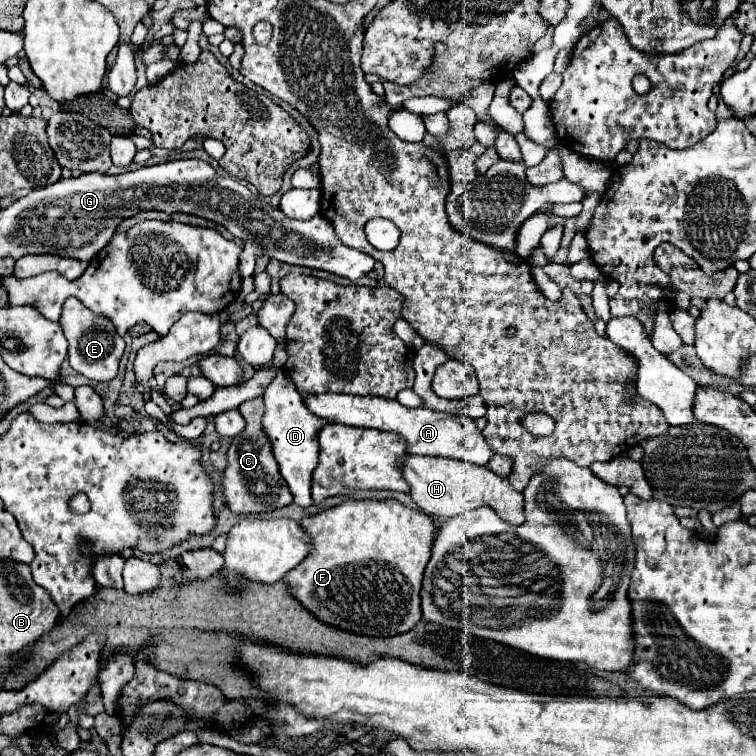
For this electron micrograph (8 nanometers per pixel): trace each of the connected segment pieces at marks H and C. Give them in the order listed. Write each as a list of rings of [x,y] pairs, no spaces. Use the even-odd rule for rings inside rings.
[[[406,456],[404,478],[410,484],[412,500],[432,518],[444,522],[448,518],[458,516],[460,512],[474,510],[480,506],[490,506],[502,520],[510,524],[524,522],[524,496],[514,490],[508,478],[496,476],[486,466],[466,464],[464,460],[448,460],[448,458],[430,458],[430,456]]]
[[[262,396],[242,402],[238,410],[246,420],[246,428],[232,440],[232,446],[228,450],[228,468],[224,470],[226,506],[234,514],[262,514],[292,504],[290,490],[286,488],[286,482],[278,472],[278,462],[270,452],[270,440],[266,440],[266,432],[262,432],[262,412],[266,410]],[[258,484],[264,484],[264,490],[260,494]]]

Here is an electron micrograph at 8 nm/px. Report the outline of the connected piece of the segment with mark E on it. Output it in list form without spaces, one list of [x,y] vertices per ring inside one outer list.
[[[68,298],[62,306],[60,324],[68,340],[70,366],[78,374],[98,382],[108,382],[116,378],[120,358],[124,354],[124,338],[118,336],[118,332],[114,332],[114,324],[110,324],[110,320],[106,320],[104,316],[94,316],[94,312],[90,312],[82,302],[78,302],[76,298]]]

